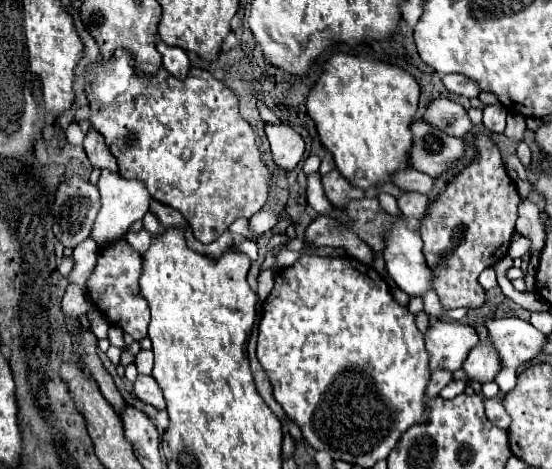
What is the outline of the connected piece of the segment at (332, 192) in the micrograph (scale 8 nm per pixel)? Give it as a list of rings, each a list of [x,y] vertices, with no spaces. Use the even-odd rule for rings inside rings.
[[[336,169],[330,171],[326,177],[322,177],[322,187],[324,187],[326,199],[334,207],[342,207],[342,205],[346,205],[346,201],[364,197],[364,191],[350,185],[350,181],[346,181],[346,177],[342,177],[342,173],[338,173]]]

